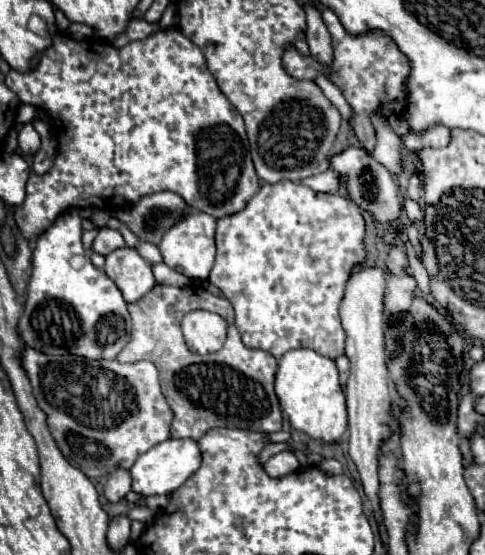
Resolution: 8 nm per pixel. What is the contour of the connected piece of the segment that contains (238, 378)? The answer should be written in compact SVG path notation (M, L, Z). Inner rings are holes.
M155 285L145 297L129 305L133 337L119 353L117 361L153 361L161 373L163 393L175 413L171 425L173 439L201 439L211 427L239 427L261 433L281 431L281 409L275 393L277 359L265 351L247 349L233 325L233 307L225 297L213 295L203 287L165 287ZM205 309L219 313L227 321L227 341L211 355L197 355L187 349L181 333L181 317L189 311Z

